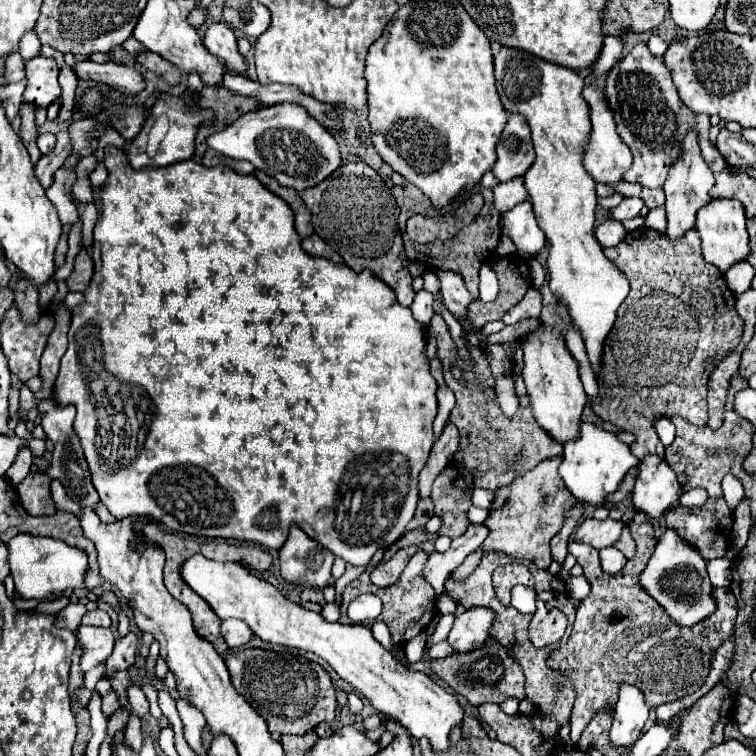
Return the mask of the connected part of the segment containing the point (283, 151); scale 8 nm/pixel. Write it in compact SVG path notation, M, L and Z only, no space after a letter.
M281 103L247 111L223 131L209 135L207 145L227 157L251 161L255 169L265 171L281 185L293 187L297 191L321 183L321 179L329 177L341 161L339 145L331 133L295 103Z

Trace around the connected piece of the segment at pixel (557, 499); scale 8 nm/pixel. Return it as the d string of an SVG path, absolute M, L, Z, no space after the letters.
M563 457L543 459L535 469L515 477L511 485L505 485L495 491L489 517L485 519L485 525L489 527L489 537L485 539L483 547L468 555L464 562L451 573L455 581L461 583L473 572L481 561L484 549L497 549L513 559L533 561L539 569L549 567L551 563L549 541L563 527L565 513L569 513L569 509L577 503L577 499L569 493L569 489L565 487L557 471L561 461Z

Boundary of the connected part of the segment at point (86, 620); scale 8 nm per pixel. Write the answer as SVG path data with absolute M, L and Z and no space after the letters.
M95 609L95 611L87 611L87 613L83 615L83 625L111 627L111 619L109 619L107 611L103 611L103 609Z

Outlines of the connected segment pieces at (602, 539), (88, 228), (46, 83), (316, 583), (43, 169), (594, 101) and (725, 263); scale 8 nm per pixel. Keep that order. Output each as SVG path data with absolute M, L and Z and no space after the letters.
M585 519L573 533L573 539L585 545L591 545L593 549L601 551L605 547L611 547L623 529L623 521L613 521L613 519L605 519L605 521L597 521L597 519Z
M87 203L87 205L77 205L79 213L81 213L81 219L83 219L83 247L91 247L91 231L93 231L93 225L95 225L95 219L97 219L97 209L93 203Z
M33 57L25 63L27 71L27 89L23 93L25 103L37 107L37 109L47 109L55 99L61 97L61 85L57 81L59 67L55 59L47 57Z
M297 525L291 527L285 545L279 549L281 577L289 583L325 589L331 581L333 555L313 541Z
M65 131L57 133L57 145L49 155L43 155L39 159L39 163L35 165L35 177L39 179L39 183L47 189L53 183L53 173L57 171L57 167L63 165L63 161L71 155L71 147L69 147L69 135L65 135Z
M585 87L583 89L583 97L591 107L591 141L587 147L587 155L583 159L585 169L589 171L589 175L595 179L595 183L603 183L603 185L615 185L619 181L623 181L625 171L631 169L633 165L633 155L629 151L629 147L625 147L625 143L619 139L617 131L615 131L615 121L613 121L613 113L609 111L607 103L605 103L605 95L601 91L597 91L595 87Z
M713 199L697 211L697 233L701 235L705 261L719 267L723 273L737 261L749 255L749 235L745 229L745 207L737 199Z

